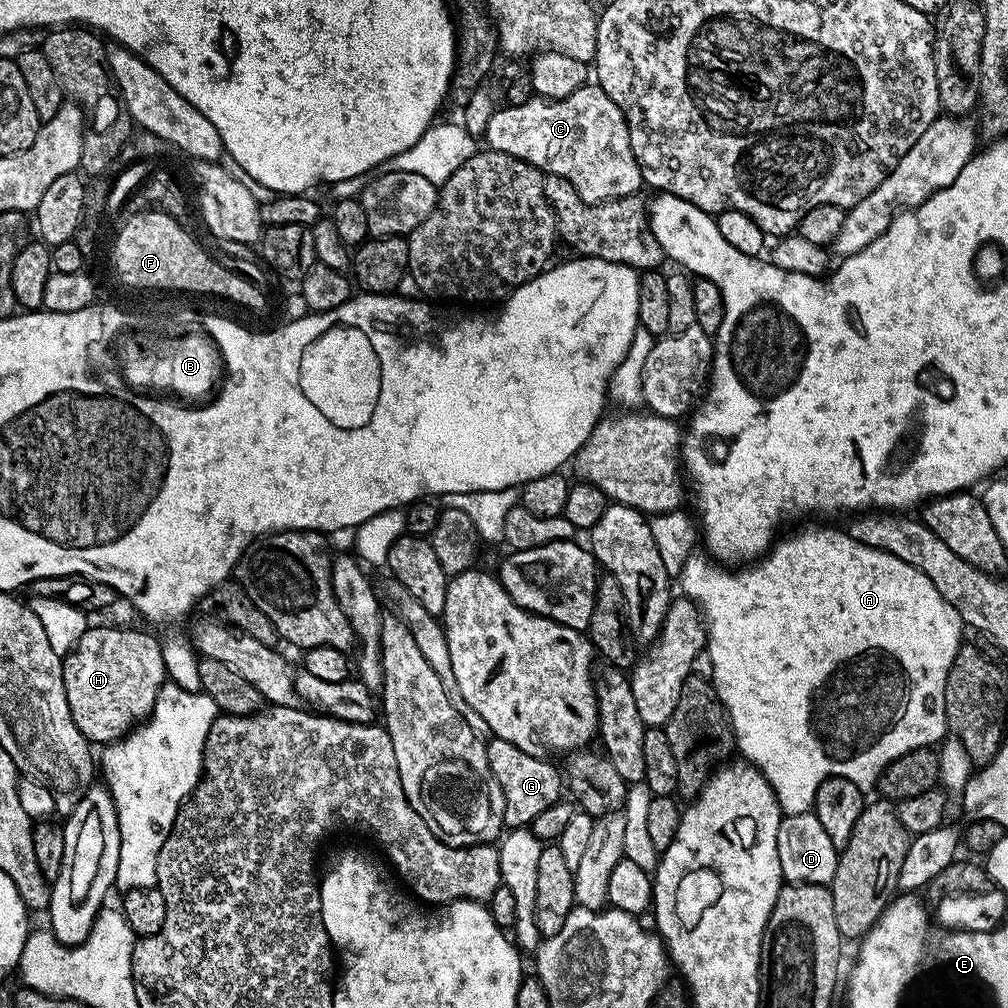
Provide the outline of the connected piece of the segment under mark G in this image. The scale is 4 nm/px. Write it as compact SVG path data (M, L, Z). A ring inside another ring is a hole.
M495 738L489 739L486 747L488 765L504 795L504 822L509 829L531 825L532 820L538 818L538 814L561 803L562 776L559 771L556 773L554 765L547 764L547 759L526 754L518 750L518 746Z

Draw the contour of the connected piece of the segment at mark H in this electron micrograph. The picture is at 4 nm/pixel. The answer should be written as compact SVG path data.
M88 626L85 632L69 651L63 657L64 662L64 685L66 686L66 702L70 706L70 718L74 718L74 726L78 726L78 730L86 737L89 745L107 746L115 744L118 740L123 740L133 728L137 727L141 722L147 721L148 716L152 712L154 702L158 698L160 688L166 682L166 673L164 670L164 649L161 641L156 641L148 632L139 632L136 628L94 628Z

